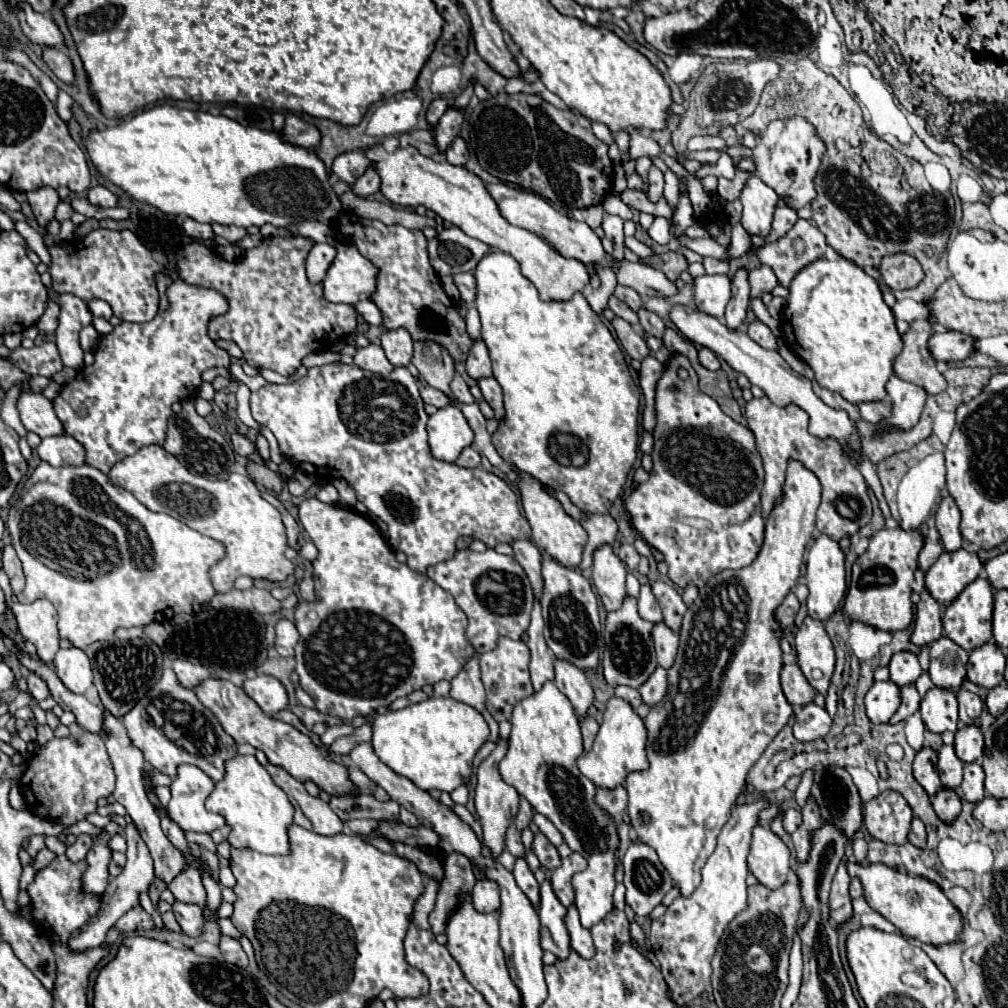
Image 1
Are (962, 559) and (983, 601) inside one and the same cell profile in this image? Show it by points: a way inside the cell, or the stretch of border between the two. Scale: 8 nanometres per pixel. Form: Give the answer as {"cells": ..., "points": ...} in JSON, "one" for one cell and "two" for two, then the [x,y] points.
{"cells":"two","points":[[943,608],[951,604],[973,580],[982,575]]}

